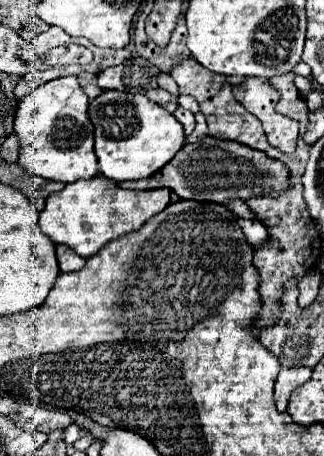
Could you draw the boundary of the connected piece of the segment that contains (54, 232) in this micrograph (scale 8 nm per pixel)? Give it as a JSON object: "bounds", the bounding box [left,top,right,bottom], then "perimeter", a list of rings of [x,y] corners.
{"bounds":[40,175,170,257],"perimeter":[[[96,175],[92,179],[78,179],[68,183],[62,191],[52,193],[46,199],[46,207],[40,213],[40,227],[54,243],[66,243],[78,255],[92,257],[108,241],[122,237],[130,231],[136,231],[144,221],[158,215],[170,203],[168,189],[150,189],[150,191],[130,191],[118,187],[116,181]]]}

